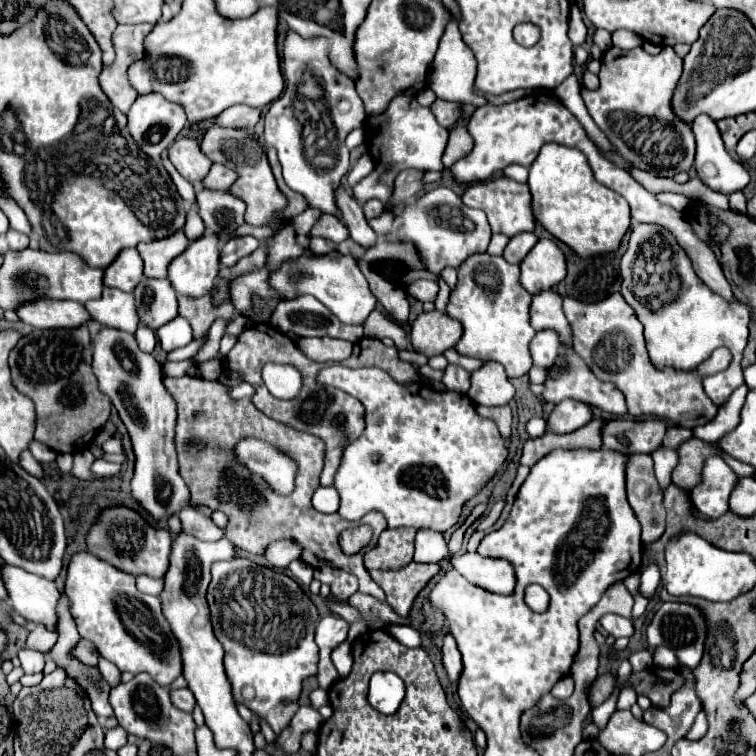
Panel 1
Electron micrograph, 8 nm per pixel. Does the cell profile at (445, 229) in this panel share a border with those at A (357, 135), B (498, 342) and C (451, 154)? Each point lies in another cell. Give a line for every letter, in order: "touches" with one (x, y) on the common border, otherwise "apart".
A: apart
B: touches (469, 257)
C: apart

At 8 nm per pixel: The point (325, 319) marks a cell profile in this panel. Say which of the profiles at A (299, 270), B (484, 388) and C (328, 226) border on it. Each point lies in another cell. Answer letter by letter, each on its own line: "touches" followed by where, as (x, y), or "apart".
A: touches (325, 307)
B: apart
C: apart

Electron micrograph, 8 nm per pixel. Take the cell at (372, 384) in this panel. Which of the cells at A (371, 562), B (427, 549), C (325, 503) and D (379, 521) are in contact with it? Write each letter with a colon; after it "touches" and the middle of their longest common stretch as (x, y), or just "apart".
A: touches (403, 526)
B: touches (430, 529)
C: touches (338, 497)
D: touches (379, 511)

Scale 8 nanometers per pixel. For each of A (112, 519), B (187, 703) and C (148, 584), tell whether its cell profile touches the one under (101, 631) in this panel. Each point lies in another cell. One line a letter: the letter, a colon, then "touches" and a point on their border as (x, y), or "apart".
A: touches (110, 563)
B: touches (178, 689)
C: touches (142, 591)

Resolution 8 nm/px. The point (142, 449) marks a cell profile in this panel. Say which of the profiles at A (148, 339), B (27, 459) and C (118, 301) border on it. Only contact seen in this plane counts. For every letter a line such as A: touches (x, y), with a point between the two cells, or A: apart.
A: touches (138, 347)
B: apart
C: touches (118, 329)

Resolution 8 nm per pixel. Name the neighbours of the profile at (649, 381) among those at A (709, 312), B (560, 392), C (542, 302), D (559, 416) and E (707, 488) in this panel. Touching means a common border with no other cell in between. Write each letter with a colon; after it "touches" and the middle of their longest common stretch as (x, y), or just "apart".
A: touches (674, 367)
B: touches (601, 379)
C: touches (567, 321)
D: apart
E: apart

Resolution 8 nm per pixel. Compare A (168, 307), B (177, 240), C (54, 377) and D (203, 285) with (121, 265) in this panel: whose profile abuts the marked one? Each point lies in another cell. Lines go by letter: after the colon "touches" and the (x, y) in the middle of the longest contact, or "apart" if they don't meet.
A: touches (137, 284)
B: touches (141, 260)
C: apart
D: apart

